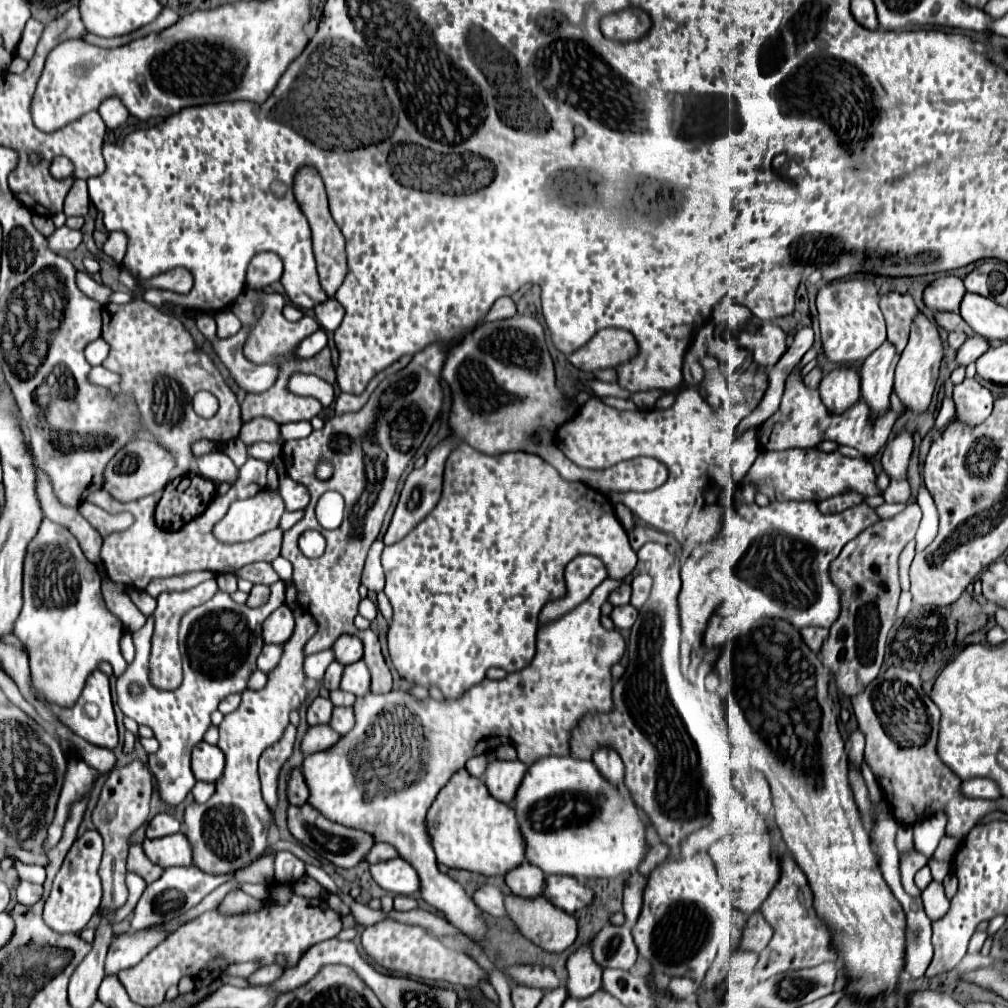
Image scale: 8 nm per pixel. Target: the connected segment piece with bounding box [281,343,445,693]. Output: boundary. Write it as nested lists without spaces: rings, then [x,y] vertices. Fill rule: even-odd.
[[[441,343],[425,347],[423,351],[413,355],[411,363],[405,369],[385,377],[359,413],[335,415],[325,423],[321,431],[313,431],[307,439],[283,443],[286,473],[293,481],[305,485],[310,495],[303,519],[297,521],[289,531],[285,531],[281,549],[281,555],[293,563],[293,585],[297,589],[297,603],[319,623],[317,633],[305,643],[303,653],[313,655],[331,649],[335,639],[343,633],[359,637],[363,641],[363,661],[371,669],[371,693],[389,693],[393,687],[393,677],[381,655],[377,635],[373,631],[359,631],[353,625],[361,601],[357,587],[361,585],[361,571],[367,551],[381,531],[383,517],[391,505],[397,483],[407,463],[425,439],[431,423],[439,415],[443,401],[443,393],[439,387],[443,361],[445,347]],[[321,461],[329,461],[333,465],[333,475],[327,481],[315,477],[315,469]],[[367,469],[373,469],[371,479],[367,477]],[[329,489],[337,489],[345,499],[343,523],[333,531],[323,529],[315,519],[315,503]],[[307,529],[321,531],[327,539],[327,549],[317,559],[305,557],[297,547],[297,537],[301,535],[301,531]]]

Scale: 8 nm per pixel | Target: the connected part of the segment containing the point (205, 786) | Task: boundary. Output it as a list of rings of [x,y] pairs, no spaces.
[[[197,781],[197,785],[193,787],[193,795],[195,795],[195,801],[197,803],[205,803],[215,791],[215,785],[207,783],[207,781]]]

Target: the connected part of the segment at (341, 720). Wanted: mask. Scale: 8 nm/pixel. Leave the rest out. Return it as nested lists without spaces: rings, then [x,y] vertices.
[[[335,707],[329,725],[331,725],[331,729],[335,729],[335,733],[339,733],[339,735],[349,733],[351,727],[355,725],[353,709],[351,709],[351,707]]]

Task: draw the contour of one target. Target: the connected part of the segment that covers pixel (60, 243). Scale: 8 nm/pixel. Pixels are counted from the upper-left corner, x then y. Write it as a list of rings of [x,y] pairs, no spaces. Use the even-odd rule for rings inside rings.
[[[59,227],[49,235],[47,243],[49,243],[49,249],[53,249],[55,253],[63,253],[63,251],[73,251],[81,243],[81,239],[83,239],[81,231]]]

